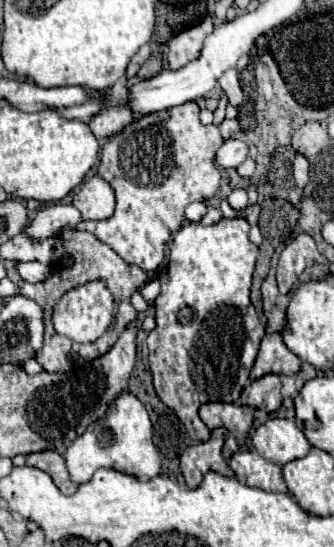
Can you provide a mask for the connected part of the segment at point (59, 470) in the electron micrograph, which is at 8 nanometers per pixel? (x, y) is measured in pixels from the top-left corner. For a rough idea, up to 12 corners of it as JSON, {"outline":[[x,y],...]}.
{"outline":[[57,451],[27,455],[27,465],[51,475],[53,483],[73,495],[65,459]]}

